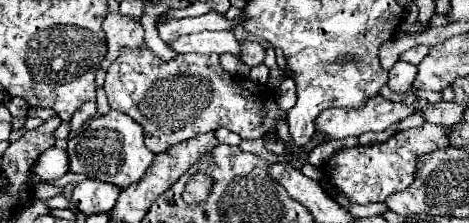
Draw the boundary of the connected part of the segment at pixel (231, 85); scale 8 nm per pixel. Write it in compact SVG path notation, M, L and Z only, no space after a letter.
M146 46L136 50L120 50L118 60L108 68L104 90L108 96L108 102L112 110L120 110L128 114L130 118L138 120L144 128L146 146L160 154L168 148L172 148L178 142L190 140L198 134L216 130L216 128L228 128L242 138L262 138L268 132L276 130L276 120L280 118L280 108L276 104L278 94L270 86L262 86L258 82L252 82L248 78L236 78L222 70L218 56L202 56L202 54L180 54L178 58L170 62L160 62Z

